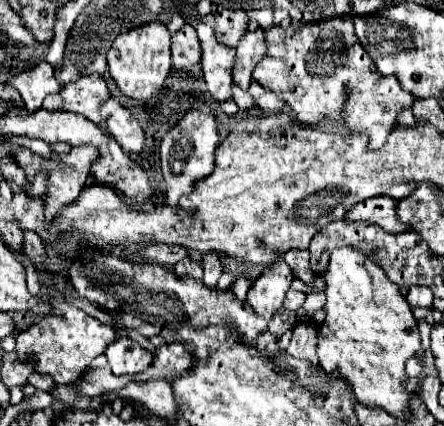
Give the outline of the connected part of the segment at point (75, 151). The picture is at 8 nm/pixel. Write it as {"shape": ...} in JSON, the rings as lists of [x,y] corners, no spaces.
{"shape":[[[78,146],[72,148],[70,154],[58,156],[58,162],[64,162],[66,168],[54,170],[48,178],[48,200],[46,200],[46,220],[52,220],[56,212],[76,200],[80,190],[86,186],[90,176],[90,166],[98,156],[98,148]]]}

